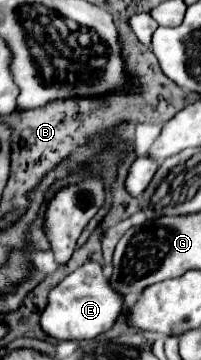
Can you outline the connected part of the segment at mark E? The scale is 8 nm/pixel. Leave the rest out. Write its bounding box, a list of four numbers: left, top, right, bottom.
[41,262,121,340]

